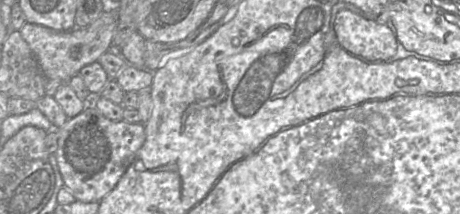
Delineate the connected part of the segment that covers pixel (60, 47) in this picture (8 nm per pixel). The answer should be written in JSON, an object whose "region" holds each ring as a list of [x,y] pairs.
{"region":[[[26,23],[19,30],[22,38],[34,53],[45,76],[65,82],[78,75],[83,67],[96,62],[102,54],[111,48],[114,31],[115,24],[104,25],[100,28],[90,28],[89,25],[83,29],[60,32],[31,23]]]}

